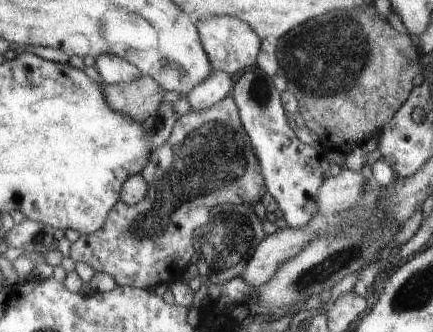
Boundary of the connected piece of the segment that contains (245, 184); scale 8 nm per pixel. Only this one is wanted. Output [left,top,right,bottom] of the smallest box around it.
[70,96,266,290]

